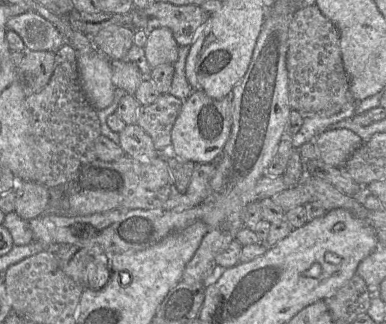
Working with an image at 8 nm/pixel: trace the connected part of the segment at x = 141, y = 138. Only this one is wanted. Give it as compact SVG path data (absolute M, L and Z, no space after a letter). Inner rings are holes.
M137 123L126 125L119 133L119 145L131 158L147 163L159 156L152 137Z

